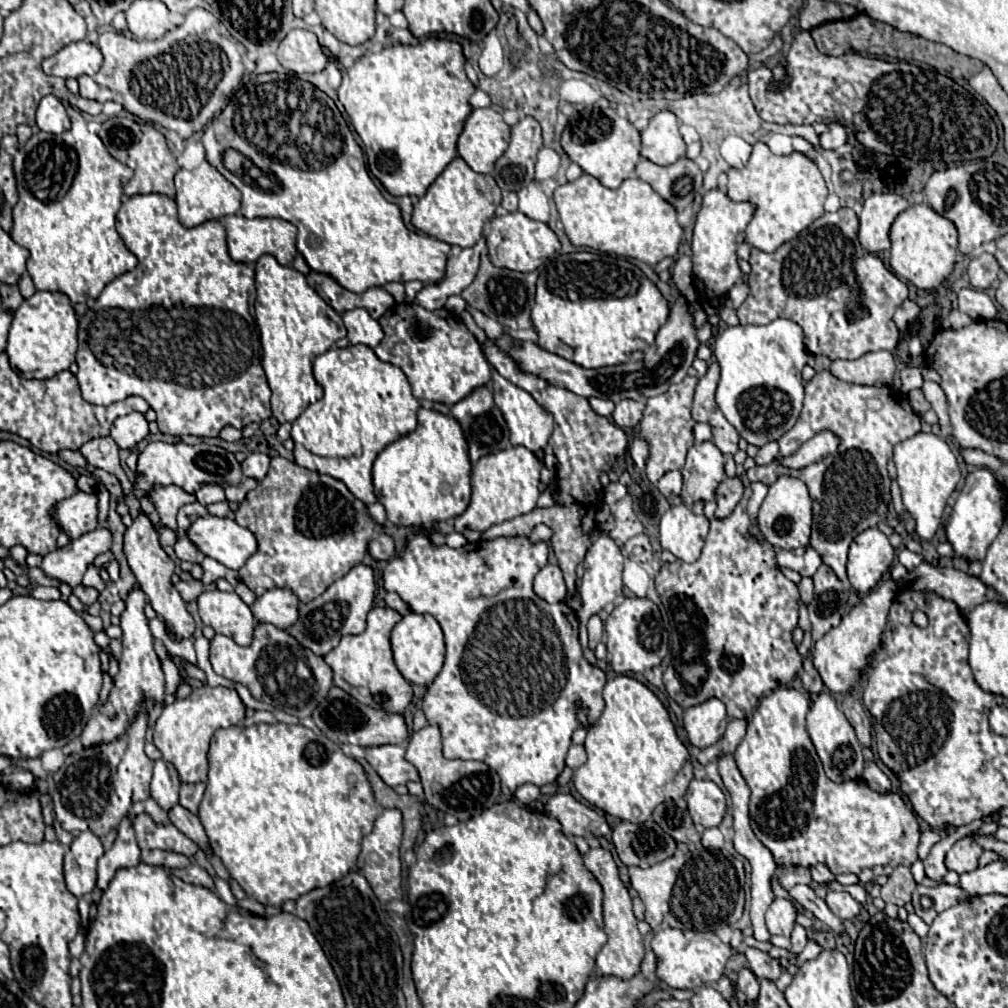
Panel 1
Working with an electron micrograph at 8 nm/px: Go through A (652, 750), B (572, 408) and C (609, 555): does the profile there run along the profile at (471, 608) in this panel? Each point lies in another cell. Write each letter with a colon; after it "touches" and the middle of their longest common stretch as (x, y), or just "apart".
A: touches (604, 703)
B: touches (506, 536)
C: touches (580, 644)

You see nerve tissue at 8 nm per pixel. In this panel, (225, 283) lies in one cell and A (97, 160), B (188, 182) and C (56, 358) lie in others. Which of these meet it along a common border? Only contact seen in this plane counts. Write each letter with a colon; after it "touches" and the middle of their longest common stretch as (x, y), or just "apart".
A: touches (126, 247)
B: touches (195, 225)
C: touches (77, 339)

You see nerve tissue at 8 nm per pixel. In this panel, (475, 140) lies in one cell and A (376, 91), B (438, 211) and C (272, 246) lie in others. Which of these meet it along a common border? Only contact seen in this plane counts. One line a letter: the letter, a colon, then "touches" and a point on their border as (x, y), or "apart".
A: touches (461, 131)
B: touches (470, 167)
C: apart

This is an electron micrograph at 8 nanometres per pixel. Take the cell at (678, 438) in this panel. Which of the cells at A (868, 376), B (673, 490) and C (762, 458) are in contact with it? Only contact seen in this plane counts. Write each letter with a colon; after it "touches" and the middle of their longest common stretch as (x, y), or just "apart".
A: apart
B: touches (667, 472)
C: apart

